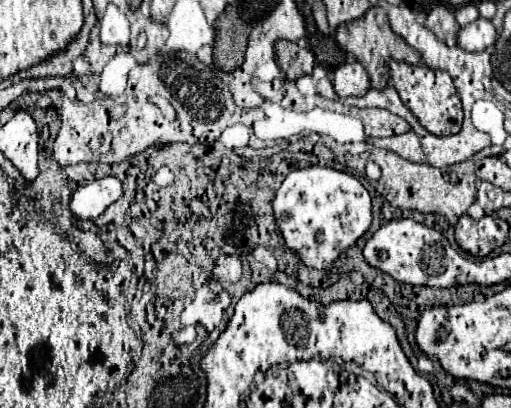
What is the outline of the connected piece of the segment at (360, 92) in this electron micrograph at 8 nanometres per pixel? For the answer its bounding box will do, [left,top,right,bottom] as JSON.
[334,62,370,98]

